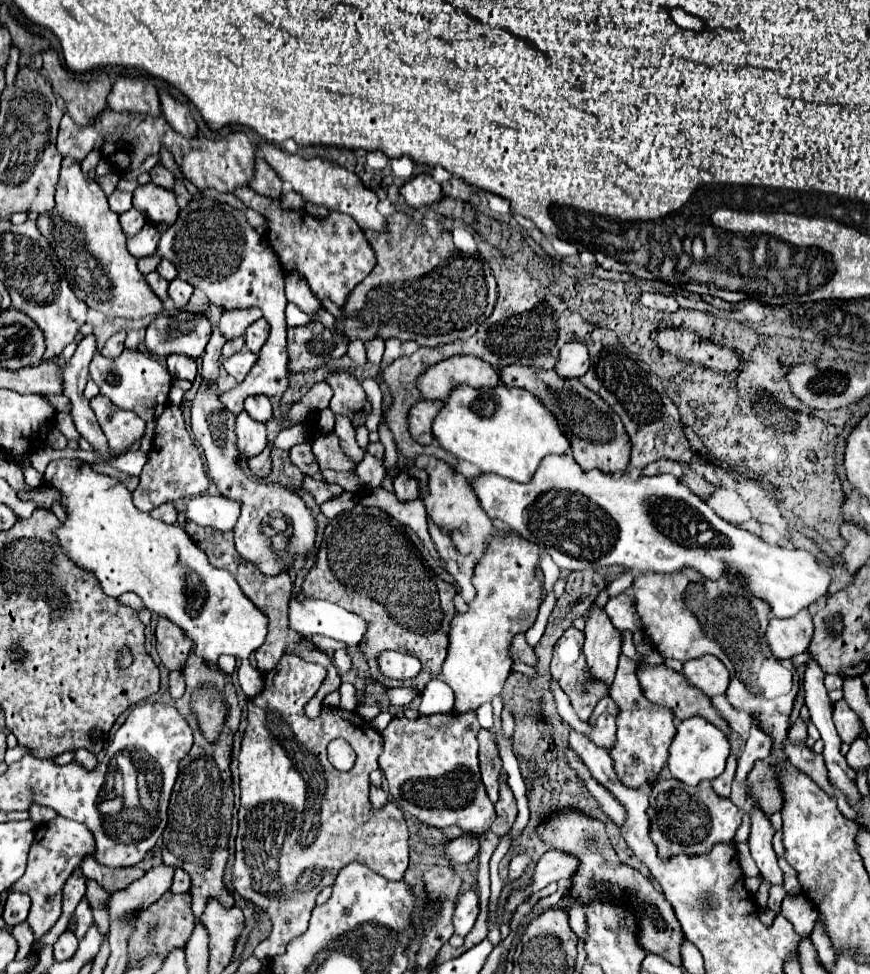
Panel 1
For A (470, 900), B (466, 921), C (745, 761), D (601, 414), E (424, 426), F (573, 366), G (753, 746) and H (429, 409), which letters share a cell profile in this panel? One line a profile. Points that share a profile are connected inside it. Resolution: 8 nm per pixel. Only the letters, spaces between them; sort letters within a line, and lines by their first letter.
A B
C G
D
E H
F

